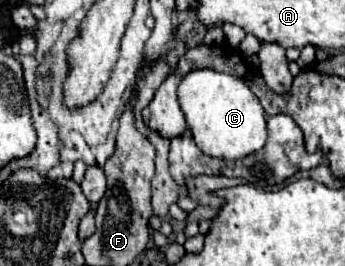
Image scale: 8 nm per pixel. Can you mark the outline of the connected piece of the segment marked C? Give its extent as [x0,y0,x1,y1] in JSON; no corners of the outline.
[178,69,268,159]

